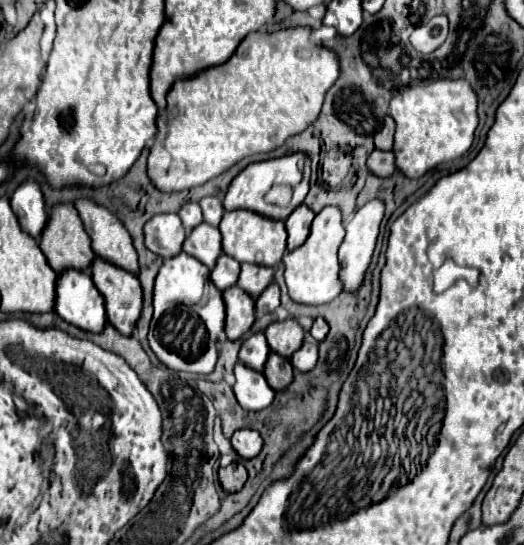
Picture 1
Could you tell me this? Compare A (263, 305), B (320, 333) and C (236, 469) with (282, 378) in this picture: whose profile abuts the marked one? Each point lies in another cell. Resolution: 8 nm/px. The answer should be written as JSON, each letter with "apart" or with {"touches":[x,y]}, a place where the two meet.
{"A":"apart","B":"apart","C":"apart"}

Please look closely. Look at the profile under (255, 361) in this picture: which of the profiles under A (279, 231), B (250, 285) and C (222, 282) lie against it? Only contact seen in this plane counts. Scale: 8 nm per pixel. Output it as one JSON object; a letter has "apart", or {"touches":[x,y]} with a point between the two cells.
{"A":"apart","B":"apart","C":"apart"}

